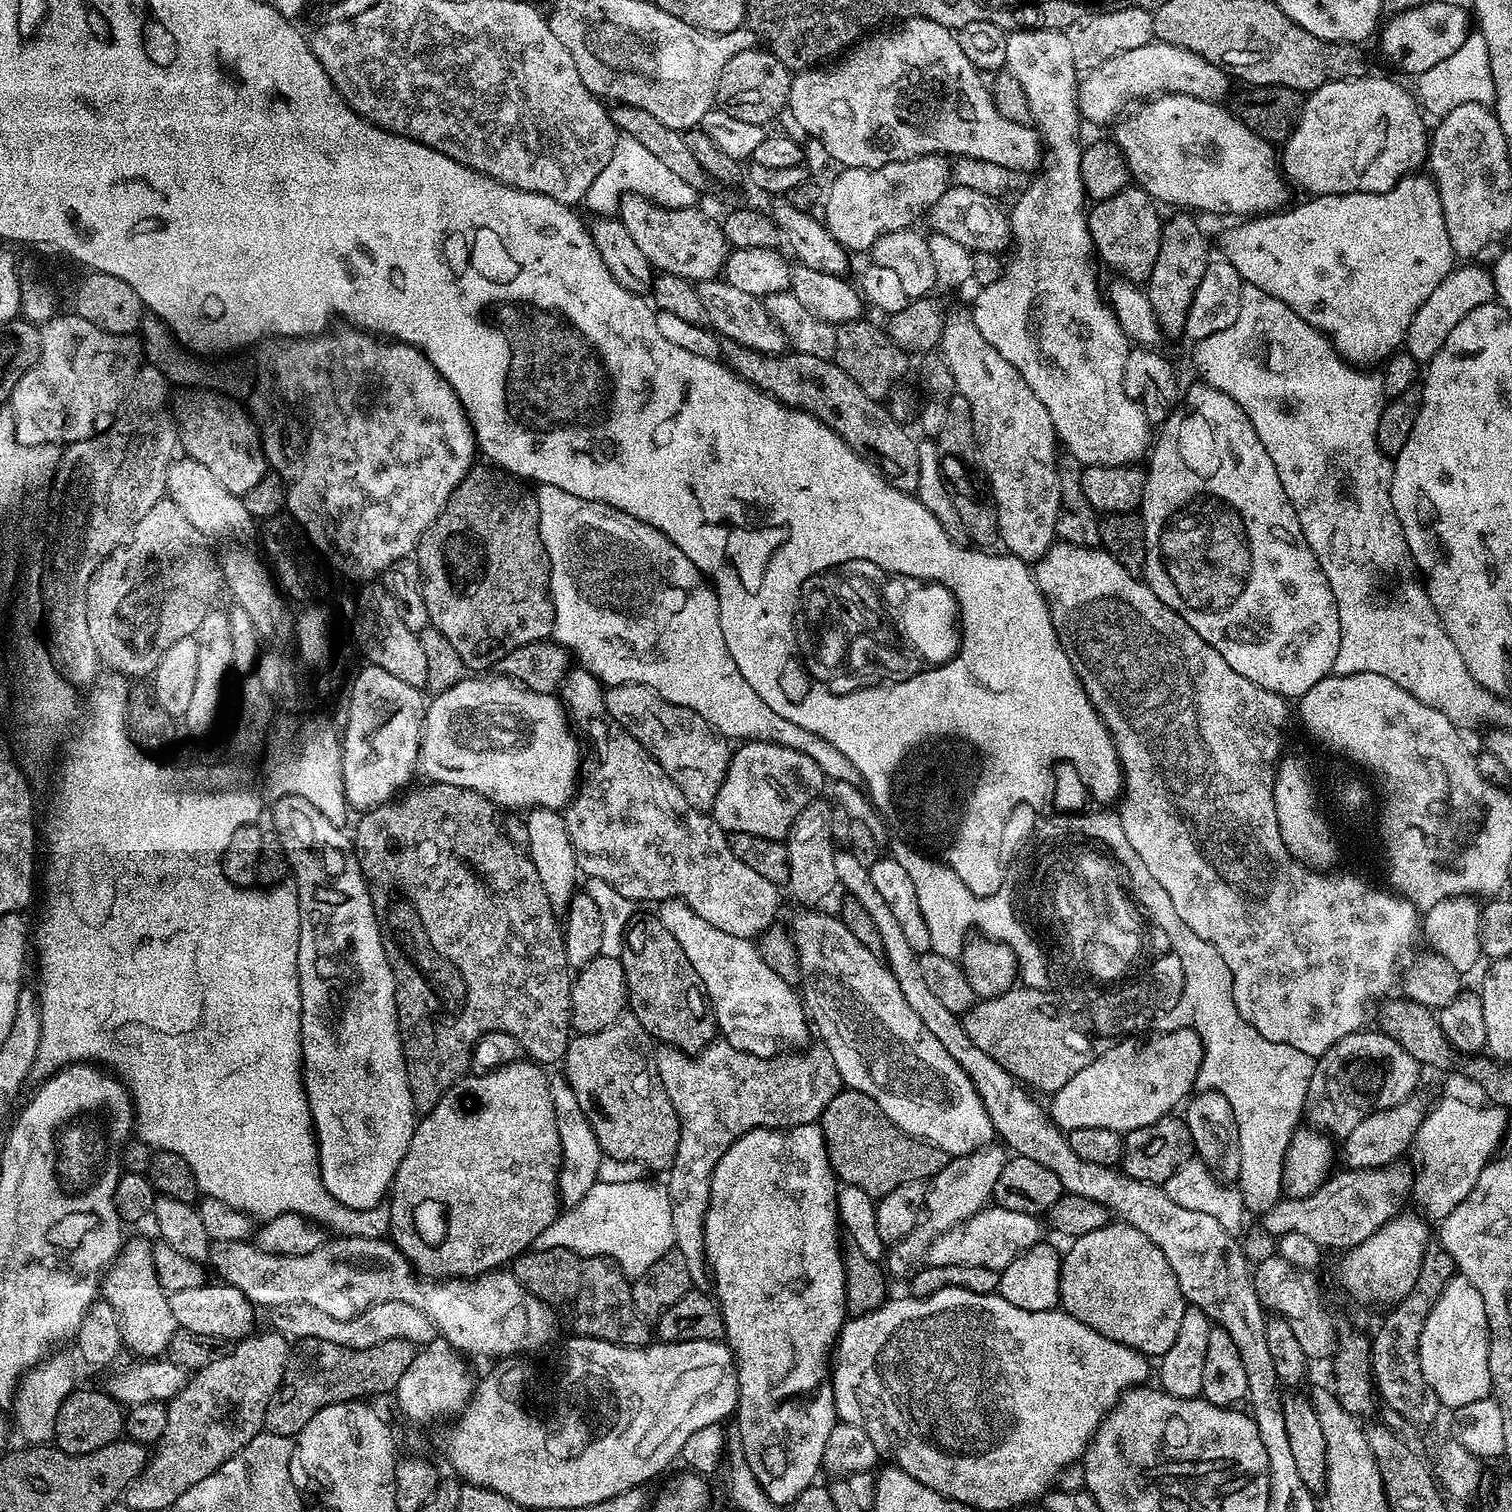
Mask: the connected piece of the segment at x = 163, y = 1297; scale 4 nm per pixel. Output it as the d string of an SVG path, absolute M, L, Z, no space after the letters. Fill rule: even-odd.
M129 1239L102 1277L102 1300L111 1315L116 1317L121 1345L127 1351L129 1348L141 1361L163 1357L170 1346L170 1338L174 1338L178 1330L174 1314L170 1314L168 1297L169 1293L158 1282L158 1274L154 1270L152 1244Z

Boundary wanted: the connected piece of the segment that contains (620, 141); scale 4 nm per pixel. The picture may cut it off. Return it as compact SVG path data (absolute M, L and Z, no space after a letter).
M620 134L616 137L610 162L606 162L602 174L594 178L590 190L586 190L582 204L583 207L588 207L595 217L616 216L620 211L620 199L626 194L644 196L663 208L694 208L698 204L698 189L682 182L678 174L673 174L655 154L650 154L650 150L646 150L646 146L639 144L635 138Z

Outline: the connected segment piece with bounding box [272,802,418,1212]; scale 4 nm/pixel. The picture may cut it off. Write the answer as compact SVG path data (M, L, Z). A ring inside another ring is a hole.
M294 802L292 806L280 808L272 820L276 827L279 847L283 849L288 860L291 879L298 894L300 903L300 945L298 946L298 986L302 998L302 1058L304 1059L304 1093L308 1096L308 1109L312 1115L312 1128L316 1132L316 1157L320 1160L320 1177L326 1190L342 1206L350 1210L370 1210L383 1205L392 1187L392 1179L396 1177L402 1158L406 1158L406 1150L410 1150L410 1138L414 1138L414 1130L418 1123L418 1113L412 1095L410 1082L406 1078L406 1062L404 1047L400 1044L400 1024L396 1021L396 979L384 949L384 938L380 935L380 924L376 921L372 899L368 893L368 884L360 864L356 861L353 841L343 827L332 825L322 813L313 806Z

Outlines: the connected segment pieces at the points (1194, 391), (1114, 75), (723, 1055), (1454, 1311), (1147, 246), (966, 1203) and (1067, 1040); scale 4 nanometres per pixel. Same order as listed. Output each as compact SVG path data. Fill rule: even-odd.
M1203 382L1195 383L1185 392L1183 389L1182 399L1159 425L1160 433L1157 436L1155 433L1150 448L1150 459L1146 464L1146 486L1138 509L1138 515L1144 521L1146 538L1143 579L1148 588L1158 594L1163 604L1170 606L1170 610L1180 615L1206 643L1214 646L1218 654L1222 654L1222 658L1226 658L1230 670L1238 670L1242 678L1250 678L1250 682L1277 692L1279 696L1299 698L1306 694L1306 690L1310 690L1310 686L1314 686L1314 682L1332 672L1340 637L1338 606L1334 602L1334 594L1326 582L1326 576L1322 574L1322 566L1318 566L1318 558L1314 558L1310 546L1304 540L1300 523L1294 514L1294 506L1286 498L1286 490L1282 490L1278 470L1274 470L1274 462L1270 462L1270 454L1266 454L1266 446L1262 446L1258 434L1254 434L1250 418L1246 418L1242 406L1238 406L1238 402L1230 398L1230 394Z
M1159 42L1138 46L1138 50L1126 50L1102 62L1085 76L1088 77L1085 80L1083 77L1079 81L1076 90L1076 105L1080 108L1081 117L1092 124L1104 124L1107 120L1115 121L1133 102L1162 96L1166 92L1177 92L1187 96L1197 96L1203 100L1220 102L1227 94L1228 83L1230 83L1228 73L1217 64L1206 62L1206 58L1182 46Z
M723 1038L713 1040L695 1055L667 1046L655 1049L656 1069L680 1123L678 1150L672 1167L666 1172L666 1187L674 1214L674 1248L682 1254L682 1258L686 1258L686 1266L690 1266L690 1278L697 1289L707 1289L710 1284L710 1269L704 1259L704 1215L710 1202L710 1178L722 1154L726 1154L728 1147L739 1136L755 1128L797 1128L803 1124L817 1123L826 1106L830 1106L832 1099L842 1091L838 1066L834 1066L834 1058L830 1058L827 1048L811 1048L797 1060L759 1060L757 1056L730 1046Z
M1455 1275L1452 1281L1442 1290L1440 1301L1430 1310L1426 1326L1420 1339L1420 1369L1426 1382L1438 1394L1441 1405L1453 1410L1465 1406L1471 1400L1486 1399L1492 1395L1490 1366L1488 1365L1488 1345L1476 1340L1469 1344L1456 1341L1456 1315L1460 1312L1460 1300L1479 1301L1480 1295L1474 1286L1462 1275Z
M1129 186L1110 198L1095 201L1086 212L1095 255L1099 259L1101 256L1116 271L1117 277L1131 280L1137 286L1148 281L1158 256L1162 217L1155 207L1152 197L1143 188Z
M993 1142L986 1148L979 1148L968 1155L953 1157L936 1177L933 1177L925 1193L924 1213L916 1228L897 1241L885 1255L884 1264L889 1275L905 1276L919 1263L932 1244L946 1230L978 1214L992 1200L994 1182L1002 1174L1006 1152L999 1143Z
M1014 986L1000 996L980 1000L962 1016L966 1034L970 1034L970 1042L974 1042L974 1046L978 1046L982 1054L994 1058L994 1062L998 1062L998 1066L1002 1066L1011 1076L1016 1077L1021 1085L1032 1090L1037 1088L1045 1094L1054 1093L1066 1086L1066 1082L1074 1078L1074 1074L1078 1074L1078 1070L1082 1070L1094 1056L1094 1052L1091 1052L1094 1048L1093 1041L1086 1038L1083 1031L1075 1032L1074 1029L1067 1028L1060 1021L1060 1012L1052 1005L1052 1000L1054 1001L1053 993L1043 992L1031 986Z

